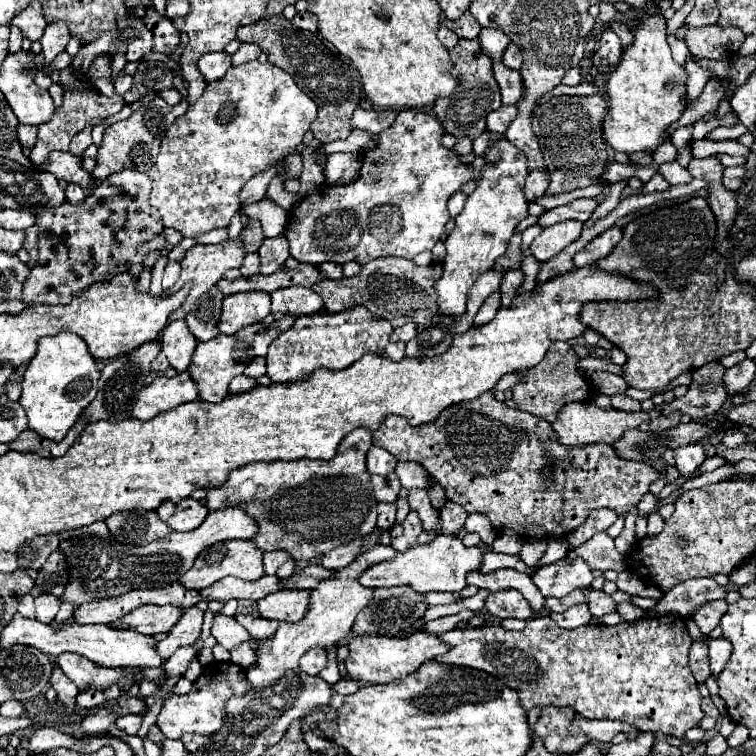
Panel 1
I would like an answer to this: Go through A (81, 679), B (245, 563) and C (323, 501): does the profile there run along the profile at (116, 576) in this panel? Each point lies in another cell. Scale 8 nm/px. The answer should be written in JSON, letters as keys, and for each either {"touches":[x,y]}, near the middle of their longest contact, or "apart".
{"A":"apart","B":{"touches":[211,546]},"C":{"touches":[245,511]}}

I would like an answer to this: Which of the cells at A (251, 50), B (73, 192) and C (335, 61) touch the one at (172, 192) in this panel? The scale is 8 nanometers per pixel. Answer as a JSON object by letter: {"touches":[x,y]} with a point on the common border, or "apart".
{"A":{"touches":[245,64]},"B":"apart","C":{"touches":[298,88]}}

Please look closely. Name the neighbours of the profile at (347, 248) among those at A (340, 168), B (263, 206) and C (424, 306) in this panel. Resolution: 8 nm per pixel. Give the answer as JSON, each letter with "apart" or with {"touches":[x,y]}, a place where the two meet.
{"A":{"touches":[358,172]},"B":{"touches":[287,222]},"C":{"touches":[387,257]}}

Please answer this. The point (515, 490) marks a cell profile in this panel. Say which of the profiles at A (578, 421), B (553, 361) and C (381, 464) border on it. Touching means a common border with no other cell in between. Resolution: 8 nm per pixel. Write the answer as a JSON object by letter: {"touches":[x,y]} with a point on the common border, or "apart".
{"A":{"touches":[574,445]},"B":{"touches":[534,415]},"C":{"touches":[387,450]}}

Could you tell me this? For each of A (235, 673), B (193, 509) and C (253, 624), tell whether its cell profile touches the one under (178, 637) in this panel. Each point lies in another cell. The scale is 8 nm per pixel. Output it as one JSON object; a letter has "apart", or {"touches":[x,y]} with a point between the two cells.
{"A":"apart","B":"apart","C":"apart"}

